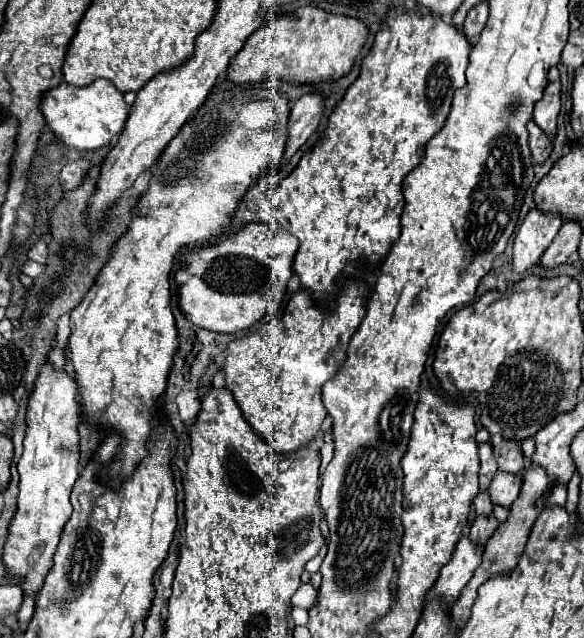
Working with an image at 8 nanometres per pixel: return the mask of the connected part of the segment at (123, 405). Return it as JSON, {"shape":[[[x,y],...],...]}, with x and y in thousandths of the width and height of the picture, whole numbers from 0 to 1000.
{"shape":[[[471,127],[459,129],[454,136],[406,143],[396,157],[372,163],[358,179],[327,185],[310,201],[310,207],[283,232],[269,263],[259,266],[255,298],[224,329],[217,364],[193,386],[187,411],[173,420],[142,473],[122,489],[115,561],[128,574],[128,599],[139,605],[146,655],[159,668],[173,665],[180,674],[193,671],[214,687],[197,724],[173,743],[176,749],[190,749],[193,762],[217,749],[248,715],[248,693],[259,674],[259,643],[265,639],[265,627],[283,614],[286,586],[307,539],[300,498],[289,483],[289,433],[300,398],[317,386],[354,386],[365,373],[382,367],[396,354],[396,342],[402,339],[423,298],[430,298],[454,270],[481,257],[495,210],[485,207],[474,213],[461,207],[464,194],[481,194],[488,204],[495,197],[495,154],[478,144],[478,136],[479,129]]]}

